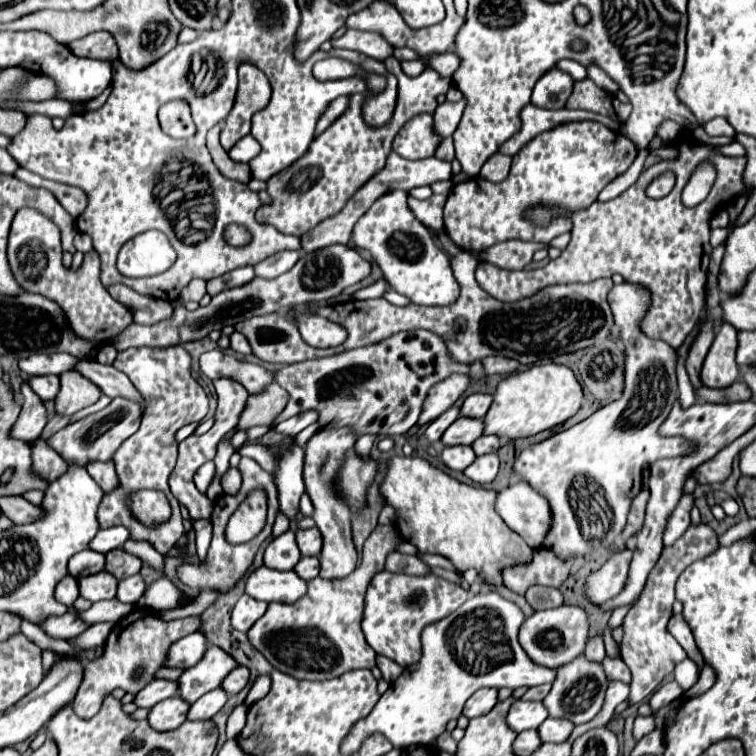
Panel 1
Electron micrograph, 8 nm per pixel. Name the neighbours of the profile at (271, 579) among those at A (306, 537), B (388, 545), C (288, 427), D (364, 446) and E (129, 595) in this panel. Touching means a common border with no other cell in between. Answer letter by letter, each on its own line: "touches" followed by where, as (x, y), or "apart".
A: apart
B: touches (292, 601)
C: apart
D: apart
E: apart

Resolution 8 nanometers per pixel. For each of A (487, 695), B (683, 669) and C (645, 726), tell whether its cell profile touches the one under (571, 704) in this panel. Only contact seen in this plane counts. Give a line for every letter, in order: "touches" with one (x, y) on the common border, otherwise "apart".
A: apart
B: apart
C: apart

